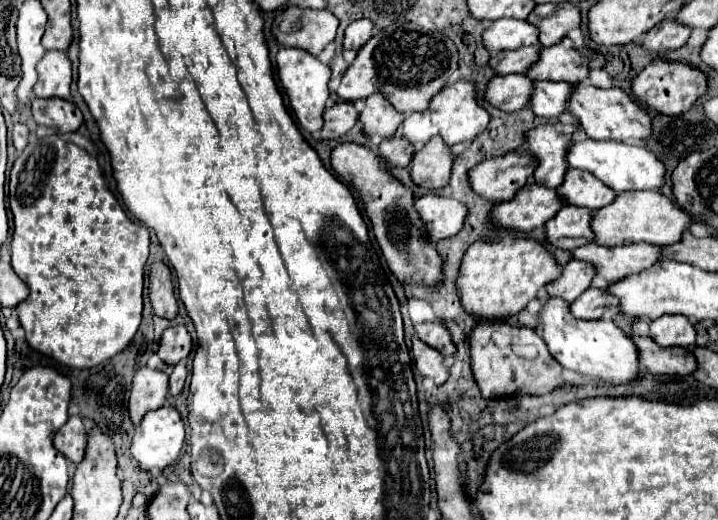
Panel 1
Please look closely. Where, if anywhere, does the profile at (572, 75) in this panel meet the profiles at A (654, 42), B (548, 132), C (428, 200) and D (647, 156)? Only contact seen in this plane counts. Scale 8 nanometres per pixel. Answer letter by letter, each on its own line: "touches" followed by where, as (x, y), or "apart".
A: apart
B: apart
C: apart
D: apart

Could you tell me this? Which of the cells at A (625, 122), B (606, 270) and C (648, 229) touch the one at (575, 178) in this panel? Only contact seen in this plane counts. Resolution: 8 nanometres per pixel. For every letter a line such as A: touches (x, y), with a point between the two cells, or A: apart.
A: apart
B: apart
C: touches (607, 204)

